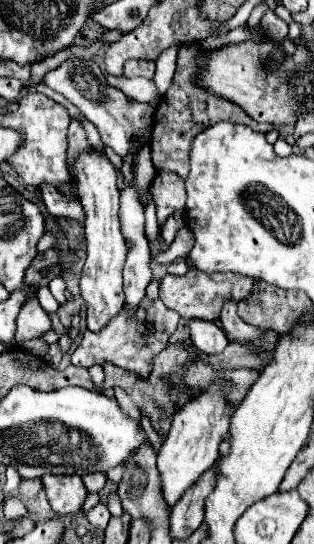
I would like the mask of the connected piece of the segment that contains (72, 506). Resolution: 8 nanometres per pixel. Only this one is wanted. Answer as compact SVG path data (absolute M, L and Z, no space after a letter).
M45 475L43 487L53 511L59 515L75 515L87 497L79 475Z

